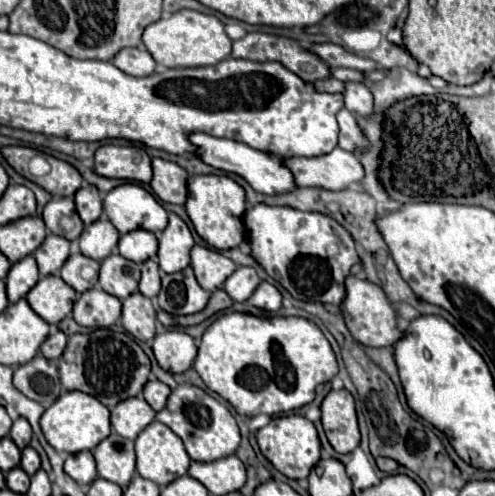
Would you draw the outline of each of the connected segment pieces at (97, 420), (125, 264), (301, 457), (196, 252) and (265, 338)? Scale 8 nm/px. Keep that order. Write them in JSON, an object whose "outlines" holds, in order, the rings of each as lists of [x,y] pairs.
{"outlines":[[[[72,390],[72,392],[60,394],[56,398],[56,402],[50,408],[46,408],[46,412],[40,418],[40,428],[42,428],[48,444],[56,452],[72,454],[72,452],[92,450],[100,440],[104,440],[110,434],[110,412],[94,396]]],[[[118,252],[110,254],[100,262],[100,286],[104,292],[116,298],[128,298],[138,288],[140,264],[120,256]]],[[[300,414],[272,418],[264,428],[256,432],[256,442],[264,458],[288,478],[296,478],[296,480],[308,478],[312,466],[320,460],[320,440],[318,440],[316,428],[308,418]]],[[[196,244],[190,256],[192,256],[192,270],[196,274],[196,280],[208,292],[222,288],[224,280],[236,270],[236,264],[230,258],[206,246]]],[[[228,312],[206,328],[194,370],[204,384],[230,402],[240,416],[272,416],[310,404],[316,396],[316,386],[332,380],[338,372],[338,364],[322,330],[306,318],[258,318]]]]}

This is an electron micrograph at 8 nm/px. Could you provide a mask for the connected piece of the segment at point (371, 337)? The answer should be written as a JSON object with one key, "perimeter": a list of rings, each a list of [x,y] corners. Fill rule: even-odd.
{"perimeter":[[[356,276],[346,278],[346,298],[342,304],[342,312],[344,312],[348,330],[364,346],[388,348],[388,346],[394,346],[406,334],[398,328],[398,322],[396,322],[398,314],[396,314],[394,306],[390,304],[390,300],[386,298],[384,290],[380,290],[380,286],[368,282],[368,280],[360,280]]]}

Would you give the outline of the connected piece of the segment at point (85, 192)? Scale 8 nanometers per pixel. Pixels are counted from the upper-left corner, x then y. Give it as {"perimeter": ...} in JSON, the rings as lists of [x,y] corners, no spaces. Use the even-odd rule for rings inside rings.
{"perimeter":[[[88,184],[84,188],[80,188],[74,194],[74,202],[76,202],[76,212],[80,216],[80,220],[84,222],[84,226],[96,222],[102,216],[102,198],[96,186]]]}

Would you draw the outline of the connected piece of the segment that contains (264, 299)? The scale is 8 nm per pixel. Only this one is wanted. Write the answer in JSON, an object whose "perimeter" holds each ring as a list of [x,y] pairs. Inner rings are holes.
{"perimeter":[[[262,282],[254,294],[248,298],[248,302],[256,308],[268,310],[268,312],[276,312],[282,306],[282,294],[268,282]]]}

